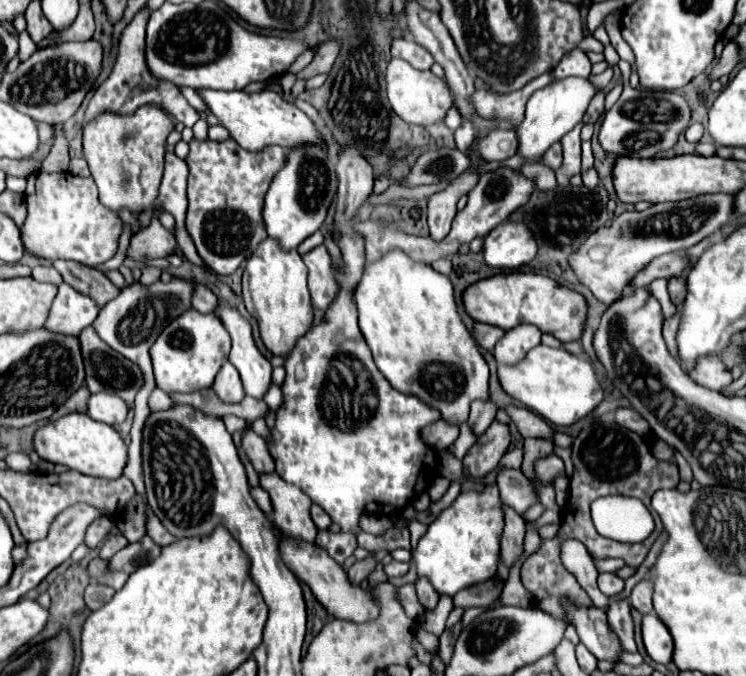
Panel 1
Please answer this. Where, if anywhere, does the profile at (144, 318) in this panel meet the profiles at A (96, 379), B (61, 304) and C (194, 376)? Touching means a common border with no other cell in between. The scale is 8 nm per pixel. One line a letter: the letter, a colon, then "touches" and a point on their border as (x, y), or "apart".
A: touches (122, 355)
B: touches (96, 316)
C: touches (154, 342)

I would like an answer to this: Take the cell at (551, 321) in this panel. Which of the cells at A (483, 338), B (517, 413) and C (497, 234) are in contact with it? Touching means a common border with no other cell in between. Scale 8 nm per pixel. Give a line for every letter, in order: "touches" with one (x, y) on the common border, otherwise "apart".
A: touches (492, 325)
B: apart
C: touches (506, 271)

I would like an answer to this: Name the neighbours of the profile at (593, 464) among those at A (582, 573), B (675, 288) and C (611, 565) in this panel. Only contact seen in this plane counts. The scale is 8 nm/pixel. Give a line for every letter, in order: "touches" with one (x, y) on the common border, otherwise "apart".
A: touches (582, 543)
B: apart
C: touches (611, 557)

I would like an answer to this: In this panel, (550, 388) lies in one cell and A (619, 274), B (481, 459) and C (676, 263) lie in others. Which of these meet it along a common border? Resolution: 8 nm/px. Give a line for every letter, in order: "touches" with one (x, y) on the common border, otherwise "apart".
A: apart
B: apart
C: apart

